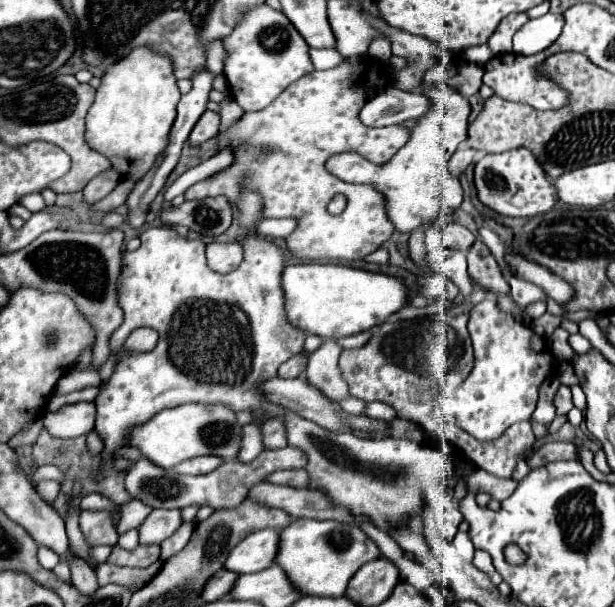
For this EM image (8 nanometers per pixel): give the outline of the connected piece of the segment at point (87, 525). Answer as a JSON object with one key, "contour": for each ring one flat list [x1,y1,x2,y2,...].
{"contour":[[81,511,79,527,89,545,117,543,117,531,111,523,109,511]]}

